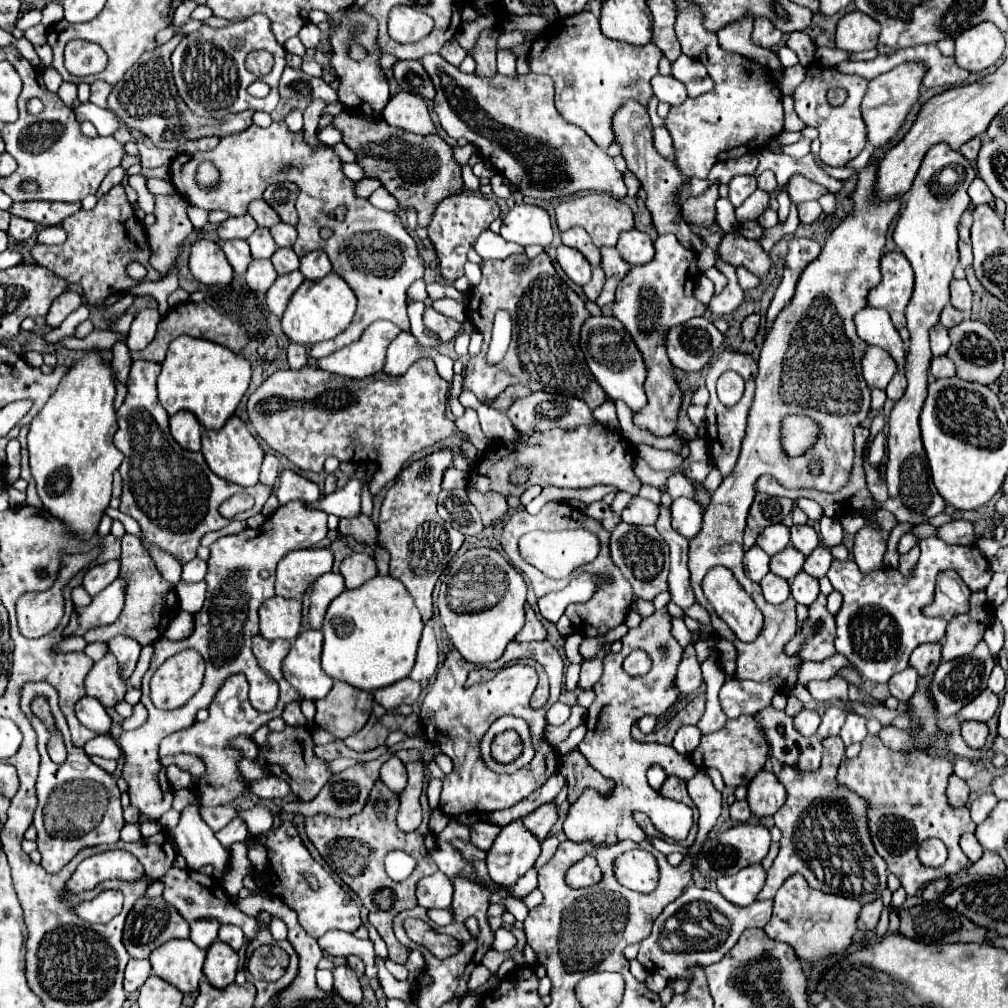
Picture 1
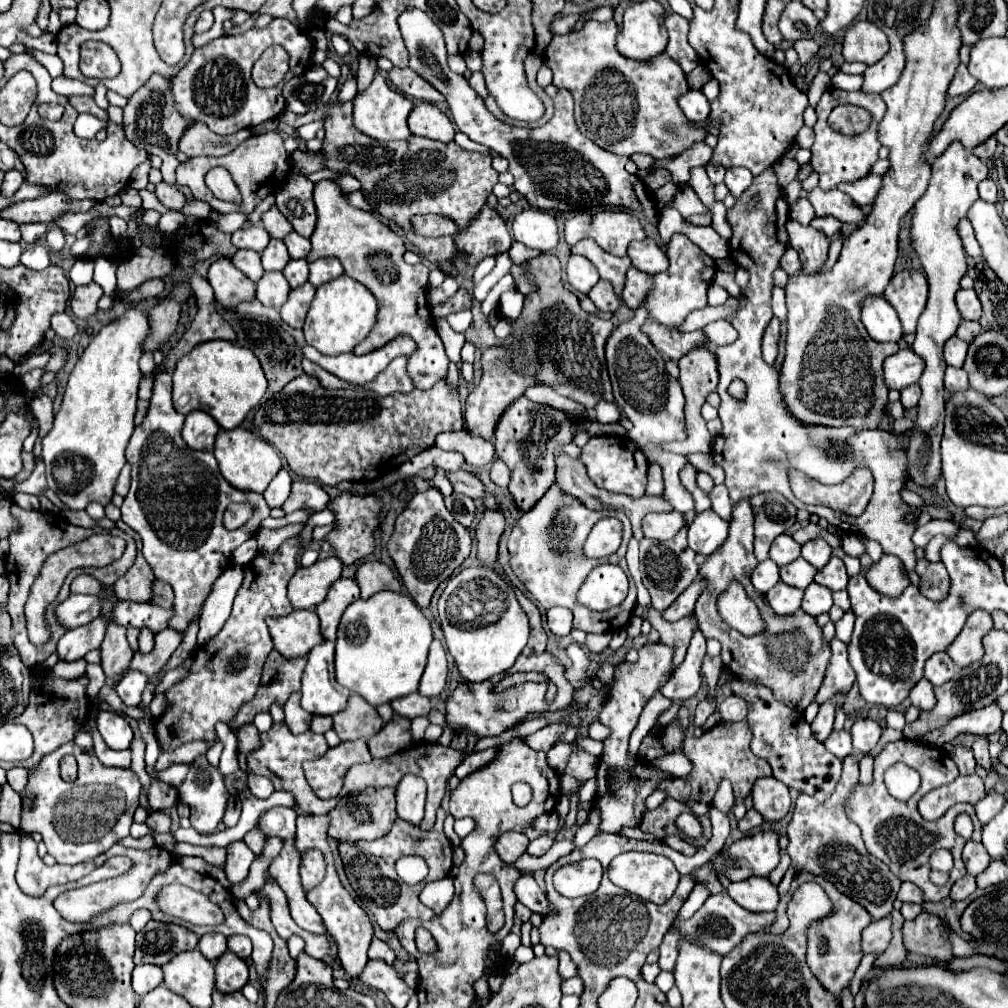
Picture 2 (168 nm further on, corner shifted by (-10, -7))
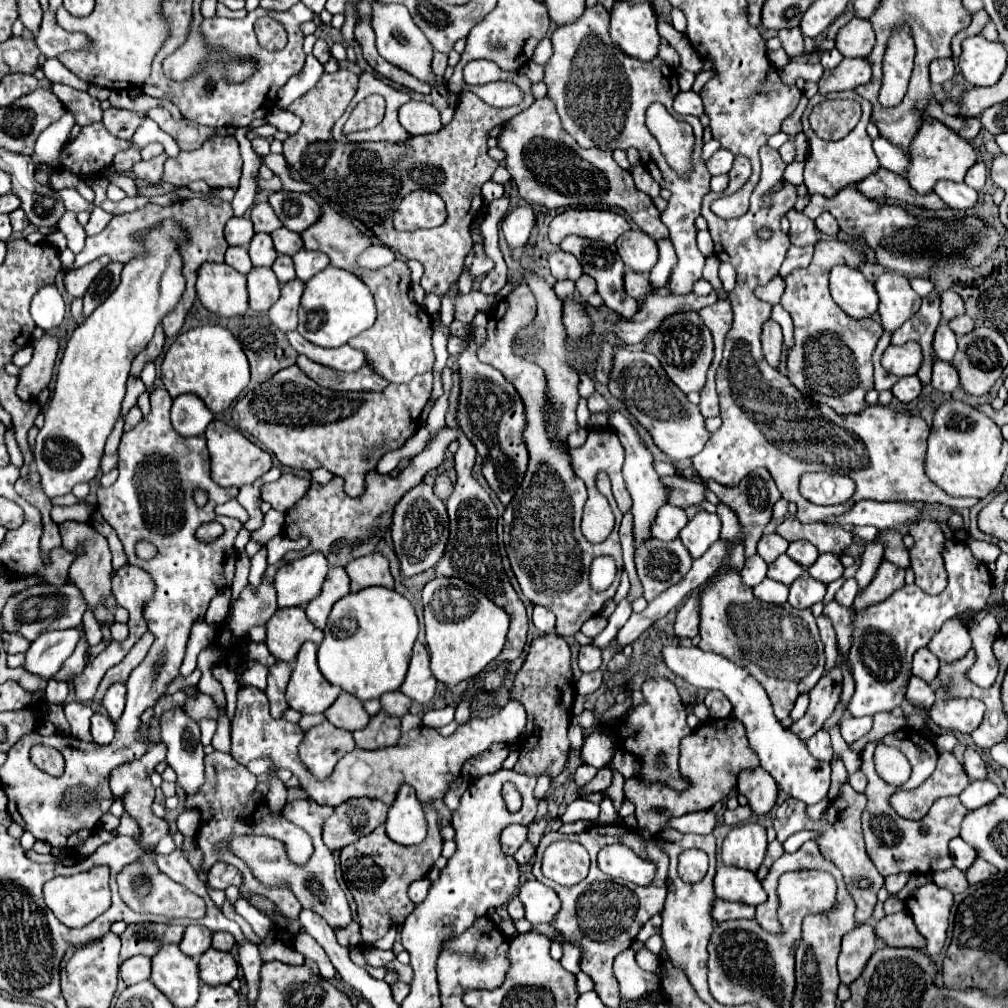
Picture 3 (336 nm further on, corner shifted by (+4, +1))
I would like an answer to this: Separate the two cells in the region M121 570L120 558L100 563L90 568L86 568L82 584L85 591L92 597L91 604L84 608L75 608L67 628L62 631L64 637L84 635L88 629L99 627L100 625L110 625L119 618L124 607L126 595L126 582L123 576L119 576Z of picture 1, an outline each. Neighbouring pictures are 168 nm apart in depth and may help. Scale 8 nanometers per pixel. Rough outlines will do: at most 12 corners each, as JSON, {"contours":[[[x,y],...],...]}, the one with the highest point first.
{"contours":[[[120,558],[86,568],[82,584],[93,598],[121,570]],[[117,577],[75,608],[64,637],[113,623],[123,610],[125,578]]]}

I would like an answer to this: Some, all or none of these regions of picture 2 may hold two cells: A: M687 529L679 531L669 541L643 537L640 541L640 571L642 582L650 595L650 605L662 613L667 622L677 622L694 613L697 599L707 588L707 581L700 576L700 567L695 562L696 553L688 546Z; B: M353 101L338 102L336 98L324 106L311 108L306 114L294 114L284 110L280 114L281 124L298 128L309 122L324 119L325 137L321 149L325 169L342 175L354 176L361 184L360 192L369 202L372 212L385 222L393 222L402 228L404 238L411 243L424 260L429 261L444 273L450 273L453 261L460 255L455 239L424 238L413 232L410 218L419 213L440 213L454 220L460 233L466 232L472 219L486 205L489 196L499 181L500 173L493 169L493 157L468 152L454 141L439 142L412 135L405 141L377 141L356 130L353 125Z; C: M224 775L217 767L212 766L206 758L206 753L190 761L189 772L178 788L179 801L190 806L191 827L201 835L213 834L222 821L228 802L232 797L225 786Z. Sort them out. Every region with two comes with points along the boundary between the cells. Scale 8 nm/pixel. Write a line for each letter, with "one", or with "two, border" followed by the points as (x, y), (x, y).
A: two, border (699, 574), (680, 594), (661, 612)
B: one
C: one

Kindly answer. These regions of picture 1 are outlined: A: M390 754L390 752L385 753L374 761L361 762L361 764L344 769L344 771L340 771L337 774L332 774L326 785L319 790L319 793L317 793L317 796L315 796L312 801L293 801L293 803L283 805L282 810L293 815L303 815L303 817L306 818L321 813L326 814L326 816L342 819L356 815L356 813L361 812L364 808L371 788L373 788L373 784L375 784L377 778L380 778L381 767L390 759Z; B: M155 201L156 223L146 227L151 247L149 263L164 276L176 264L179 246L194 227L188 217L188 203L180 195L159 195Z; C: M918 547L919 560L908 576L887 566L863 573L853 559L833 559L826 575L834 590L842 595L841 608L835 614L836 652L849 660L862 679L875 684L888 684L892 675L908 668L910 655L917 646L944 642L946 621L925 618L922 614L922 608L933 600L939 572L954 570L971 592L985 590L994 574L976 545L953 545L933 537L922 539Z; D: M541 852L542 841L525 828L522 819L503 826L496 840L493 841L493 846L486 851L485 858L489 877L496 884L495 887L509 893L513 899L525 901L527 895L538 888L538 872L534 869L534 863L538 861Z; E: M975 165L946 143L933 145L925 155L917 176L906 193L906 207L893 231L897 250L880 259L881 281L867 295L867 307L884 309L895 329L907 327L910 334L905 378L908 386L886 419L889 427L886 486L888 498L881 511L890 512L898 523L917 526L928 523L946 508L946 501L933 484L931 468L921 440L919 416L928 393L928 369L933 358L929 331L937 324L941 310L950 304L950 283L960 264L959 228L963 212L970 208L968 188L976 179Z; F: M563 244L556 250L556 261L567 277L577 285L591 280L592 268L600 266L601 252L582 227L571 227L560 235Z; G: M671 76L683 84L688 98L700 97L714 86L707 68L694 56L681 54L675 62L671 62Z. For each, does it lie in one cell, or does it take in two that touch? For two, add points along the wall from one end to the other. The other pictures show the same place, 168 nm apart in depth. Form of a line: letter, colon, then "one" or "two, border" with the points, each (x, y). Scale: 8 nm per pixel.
A: one
B: one
C: one
D: two, border (533, 868), (512, 884), (496, 884)
E: two, border (897, 249), (908, 261), (913, 272), (912, 293), (904, 311), (906, 326)
F: two, border (562, 244), (572, 246), (578, 250), (592, 267)
G: one

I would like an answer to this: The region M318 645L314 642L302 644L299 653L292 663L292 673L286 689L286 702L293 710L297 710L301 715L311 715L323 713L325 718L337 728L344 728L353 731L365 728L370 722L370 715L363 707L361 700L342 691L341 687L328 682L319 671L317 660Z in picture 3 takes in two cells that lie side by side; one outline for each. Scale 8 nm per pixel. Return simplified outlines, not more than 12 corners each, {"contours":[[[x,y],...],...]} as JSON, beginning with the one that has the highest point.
{"contours":[[[314,642],[292,663],[286,702],[325,712],[342,692],[319,671]],[[342,691],[323,712],[337,728],[365,728],[370,715],[361,700]]]}

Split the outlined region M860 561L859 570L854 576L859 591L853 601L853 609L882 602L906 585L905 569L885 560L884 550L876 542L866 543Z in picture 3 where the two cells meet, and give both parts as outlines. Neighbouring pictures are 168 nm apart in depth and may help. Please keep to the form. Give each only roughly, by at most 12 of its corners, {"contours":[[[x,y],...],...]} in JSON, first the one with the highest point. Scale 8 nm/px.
{"contours":[[[866,543],[854,576],[859,590],[873,580],[884,550]],[[880,560],[877,573],[860,589],[853,609],[891,596],[906,585],[905,569]]]}

